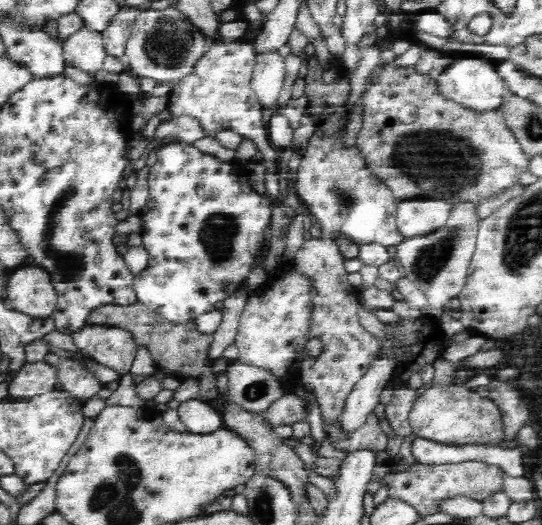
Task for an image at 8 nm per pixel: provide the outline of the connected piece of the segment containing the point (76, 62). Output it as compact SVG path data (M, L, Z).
M81 30L64 40L63 58L74 68L84 70L95 79L103 78L103 62L107 57L101 32Z

